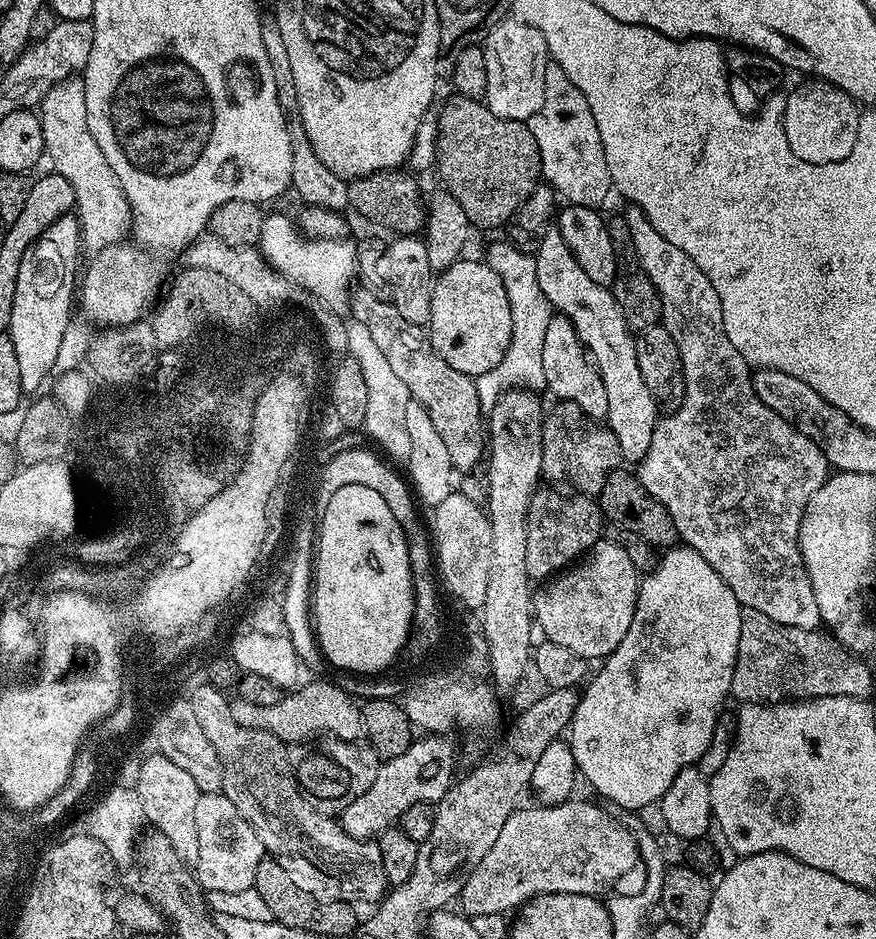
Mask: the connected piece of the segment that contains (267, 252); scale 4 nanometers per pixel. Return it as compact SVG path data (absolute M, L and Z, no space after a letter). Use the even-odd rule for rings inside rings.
M270 212L264 217L258 248L264 259L281 276L290 282L302 283L302 288L319 303L344 316L351 307L352 280L355 281L357 239L352 236L334 239L310 240L304 237L297 223L280 212Z

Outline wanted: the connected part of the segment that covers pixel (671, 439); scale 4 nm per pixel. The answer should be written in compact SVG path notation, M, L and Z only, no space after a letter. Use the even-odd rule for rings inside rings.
M632 206L629 209L627 209L626 215L630 226L630 238L634 242L634 250L636 251L636 263L650 278L650 282L654 282L654 286L658 290L660 301L664 307L662 327L674 338L684 363L684 398L679 401L678 407L675 409L677 412L669 420L657 419L656 430L652 435L648 452L638 464L638 475L642 486L646 486L648 493L658 502L662 502L662 506L666 506L666 510L676 527L677 537L687 547L692 548L698 554L702 554L702 558L706 558L706 562L710 562L710 566L714 566L714 570L720 575L722 582L726 582L726 586L730 586L734 590L734 598L738 598L741 608L758 610L758 614L766 614L766 618L770 618L782 626L801 628L802 630L819 629L822 621L818 610L818 601L814 599L814 586L810 584L810 574L806 572L806 566L802 560L800 527L808 503L830 475L829 462L824 457L823 450L814 441L806 438L806 434L798 431L793 424L786 422L786 418L774 414L774 410L770 410L770 406L766 406L766 402L762 402L762 398L758 398L752 385L753 369L748 361L742 358L742 354L738 354L734 342L730 342L730 338L726 334L722 322L722 302L718 302L718 290L714 290L714 286L710 286L710 278L706 278L706 274L702 274L702 270L698 270L698 266L694 262L694 258L690 258L690 254L682 254L682 250L678 250L678 246L670 246L670 242L666 242L666 238L662 238L662 234L658 234L658 230L654 230L650 218L646 218L646 214L641 208Z

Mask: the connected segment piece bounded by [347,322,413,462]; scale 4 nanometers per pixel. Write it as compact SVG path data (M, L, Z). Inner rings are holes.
M352 322L347 325L347 329L347 355L353 356L358 366L362 366L362 376L366 378L366 418L362 425L363 431L366 436L368 431L369 438L377 444L375 447L389 461L407 461L410 454L410 433L406 431L406 412L413 399L406 390L406 382L399 380L398 373L383 356L382 349L374 343L374 338L366 326Z

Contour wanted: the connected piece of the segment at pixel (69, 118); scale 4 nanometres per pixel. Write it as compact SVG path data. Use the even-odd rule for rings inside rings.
M73 78L63 80L51 88L46 98L38 105L38 117L41 124L42 138L44 139L44 153L50 165L51 171L57 172L70 186L74 186L74 198L76 199L75 211L82 231L82 248L98 249L113 238L120 240L120 234L128 224L128 216L132 213L130 202L122 190L122 182L118 182L118 174L106 162L106 154L102 154L98 142L94 142L94 134L90 134L90 126L86 123L86 90L83 79Z

